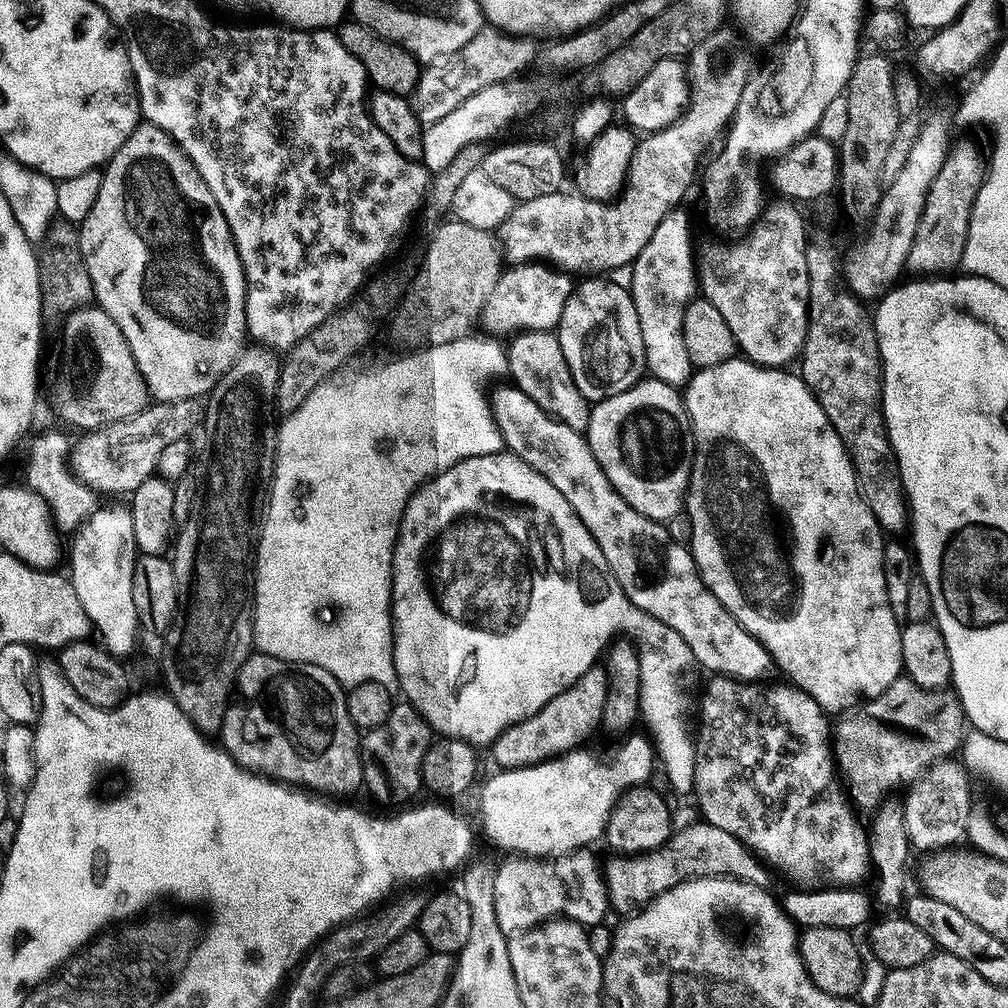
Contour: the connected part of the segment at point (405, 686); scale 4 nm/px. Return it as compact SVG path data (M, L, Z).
M505 450L459 460L445 472L436 473L408 497L404 517L400 520L400 535L396 537L396 549L392 551L392 653L403 699L420 711L433 733L473 746L495 744L506 729L538 714L542 706L589 672L599 661L596 659L599 656L601 659L605 649L621 635L624 626L651 627L652 620L650 614L630 602L610 570L606 554L602 554L598 542L594 542L590 530L586 530L570 502L566 502L538 470L522 462L522 458L513 452Z

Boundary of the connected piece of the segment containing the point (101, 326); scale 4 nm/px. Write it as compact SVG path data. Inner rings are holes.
M85 306L69 313L65 319L62 332L72 332L72 336L88 336L88 340L96 340L100 344L100 380L96 380L96 404L108 412L114 421L125 420L140 413L150 402L148 388L145 380L134 362L133 352L129 343L126 342L125 335L122 334L117 324L99 306Z

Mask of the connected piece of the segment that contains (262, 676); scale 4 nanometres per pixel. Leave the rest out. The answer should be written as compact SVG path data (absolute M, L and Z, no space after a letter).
M256 650L248 655L236 675L235 691L238 696L240 692L240 701L229 703L218 736L224 739L224 751L241 768L288 786L313 788L328 796L344 796L361 787L358 729L350 718L346 689L336 681L334 674L322 670L322 666L301 666Z

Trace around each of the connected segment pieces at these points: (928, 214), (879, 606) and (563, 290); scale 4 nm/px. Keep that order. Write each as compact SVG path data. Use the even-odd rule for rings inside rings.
M964 138L949 147L946 161L927 191L926 206L907 255L905 271L916 278L932 278L955 271L965 252L969 234L969 218L978 190L984 185L988 164L979 146Z
M733 358L718 366L693 371L691 380L683 389L684 409L688 412L694 433L694 467L686 497L686 513L692 526L690 551L696 560L700 577L704 579L704 584L714 594L714 598L718 598L722 606L732 612L737 622L759 644L764 645L775 667L780 667L791 683L816 699L821 708L829 713L840 712L843 708L854 707L863 696L881 696L892 682L901 677L904 667L900 637L902 624L888 601L888 583L884 577L886 536L870 506L860 494L860 484L856 480L856 468L852 464L852 458L812 391L799 375L792 373L791 376L786 371L788 370L765 368L753 364L747 358ZM744 496L752 496L752 512L736 512L736 508L740 508L736 500L744 500Z
M538 262L509 267L500 273L499 282L486 298L480 311L479 323L484 323L485 333L496 338L508 338L521 332L547 332L555 329L573 287L571 275Z

